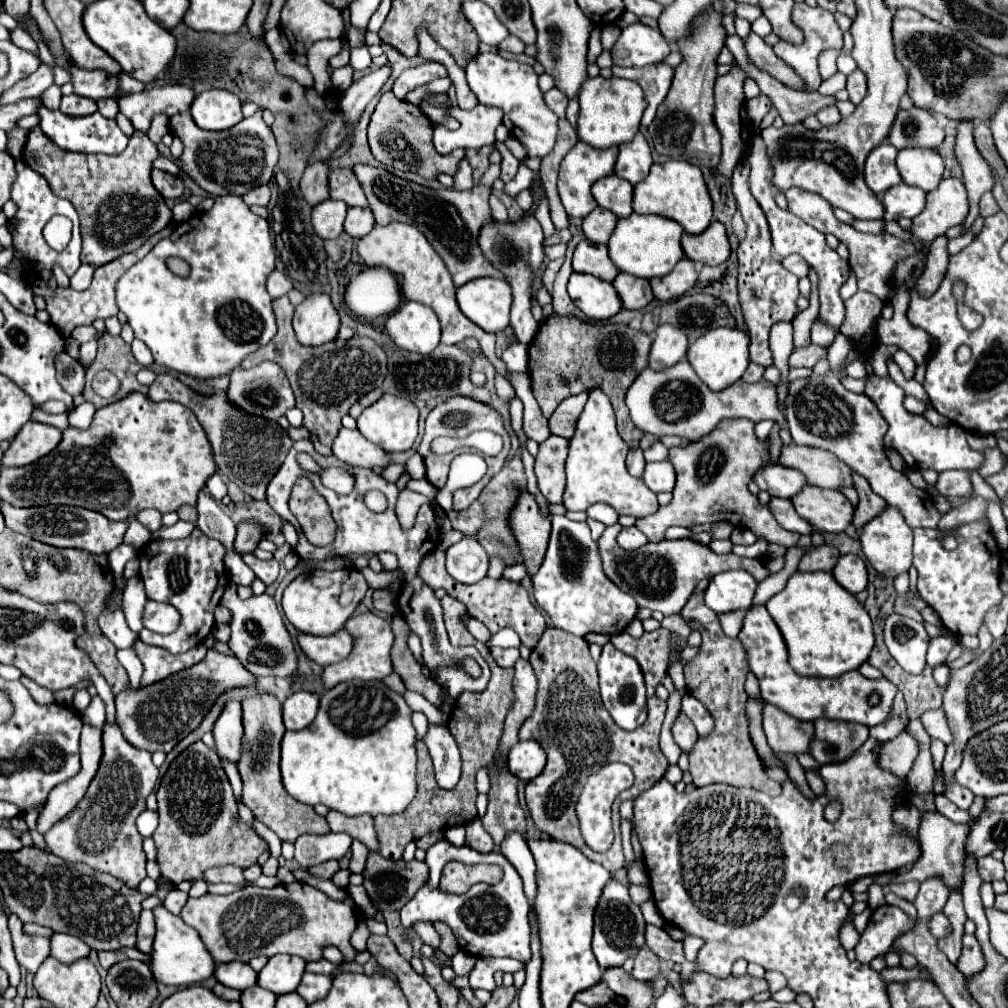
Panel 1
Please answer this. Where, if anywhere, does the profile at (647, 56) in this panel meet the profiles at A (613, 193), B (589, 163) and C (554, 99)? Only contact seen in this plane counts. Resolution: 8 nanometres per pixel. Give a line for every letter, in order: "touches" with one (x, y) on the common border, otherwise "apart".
A: apart
B: apart
C: apart

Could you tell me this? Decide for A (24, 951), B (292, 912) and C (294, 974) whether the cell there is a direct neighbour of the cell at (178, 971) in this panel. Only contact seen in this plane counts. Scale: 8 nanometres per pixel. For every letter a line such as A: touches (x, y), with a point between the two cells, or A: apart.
A: apart
B: touches (199, 937)
C: apart

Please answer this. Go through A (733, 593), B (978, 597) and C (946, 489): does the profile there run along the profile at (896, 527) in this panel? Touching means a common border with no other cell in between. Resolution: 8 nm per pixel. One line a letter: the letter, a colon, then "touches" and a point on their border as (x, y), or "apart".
A: apart
B: touches (912, 546)
C: apart

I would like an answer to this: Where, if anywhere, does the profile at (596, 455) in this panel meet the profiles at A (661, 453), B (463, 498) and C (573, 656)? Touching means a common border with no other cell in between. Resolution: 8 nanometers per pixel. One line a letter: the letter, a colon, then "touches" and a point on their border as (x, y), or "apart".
A: apart
B: apart
C: apart

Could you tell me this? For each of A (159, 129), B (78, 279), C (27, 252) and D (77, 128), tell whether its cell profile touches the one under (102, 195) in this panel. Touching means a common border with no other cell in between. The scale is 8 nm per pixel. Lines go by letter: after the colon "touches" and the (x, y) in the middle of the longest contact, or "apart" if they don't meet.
A: touches (149, 138)
B: touches (89, 264)
C: touches (60, 198)
D: touches (79, 152)

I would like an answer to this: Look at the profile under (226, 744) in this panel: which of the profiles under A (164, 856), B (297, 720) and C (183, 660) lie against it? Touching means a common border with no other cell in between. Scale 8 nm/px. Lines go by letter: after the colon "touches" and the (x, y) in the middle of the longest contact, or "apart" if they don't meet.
A: touches (217, 752)
B: apart
C: apart

